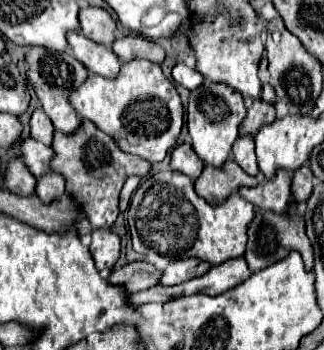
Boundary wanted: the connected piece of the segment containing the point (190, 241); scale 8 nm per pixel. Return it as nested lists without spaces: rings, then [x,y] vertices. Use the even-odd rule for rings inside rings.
[[[159,171],[143,179],[133,193],[127,223],[137,253],[145,255],[151,249],[169,259],[197,257],[211,265],[219,265],[245,253],[245,227],[253,219],[253,213],[255,207],[239,193],[229,195],[221,205],[213,207],[195,193],[191,177],[179,171]]]

